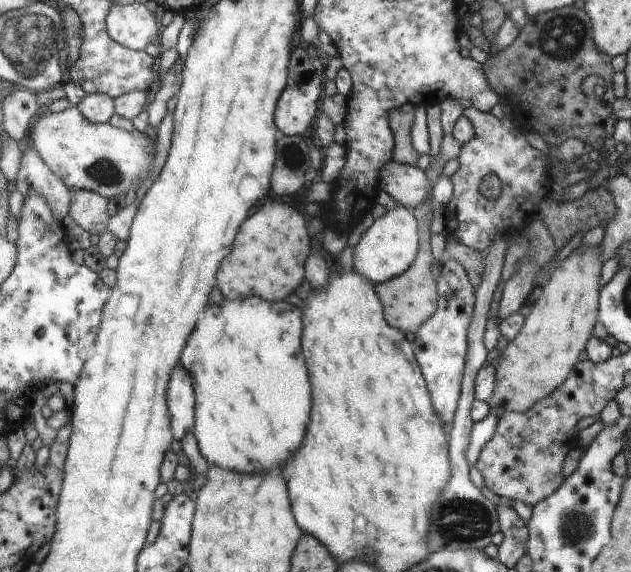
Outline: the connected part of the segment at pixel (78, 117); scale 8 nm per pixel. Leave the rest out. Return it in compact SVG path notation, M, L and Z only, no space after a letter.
M78 106L62 112L45 110L36 120L31 138L43 161L71 190L86 189L117 199L149 179L155 165L155 142L147 133L126 131L111 123L93 123Z

